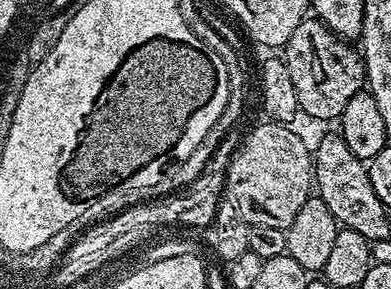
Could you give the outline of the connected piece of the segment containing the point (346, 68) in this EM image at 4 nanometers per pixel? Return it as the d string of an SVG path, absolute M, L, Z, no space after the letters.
M308 17L293 29L285 48L285 62L289 77L293 77L293 89L297 89L299 110L311 119L338 120L345 109L345 101L364 90L365 72L363 56L350 42L332 33L324 23Z

